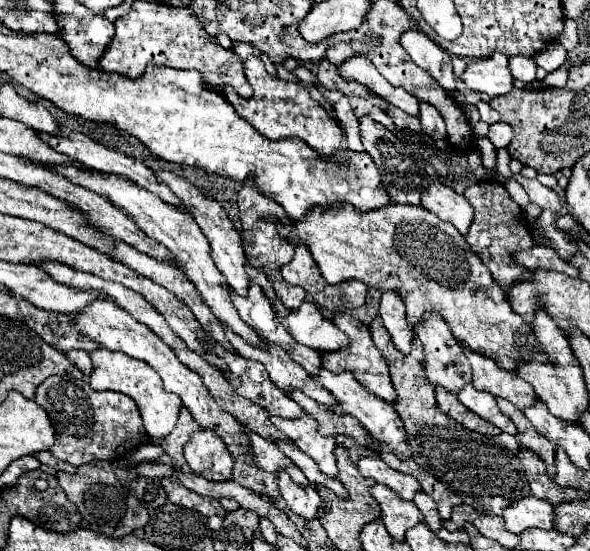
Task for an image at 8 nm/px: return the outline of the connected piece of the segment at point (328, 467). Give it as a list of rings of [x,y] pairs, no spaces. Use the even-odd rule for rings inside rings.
[[[271,413],[267,415],[271,417],[271,421],[275,421],[275,427],[279,427],[289,441],[293,441],[299,449],[303,449],[311,459],[317,461],[323,473],[327,473],[329,477],[337,477],[337,463],[333,455],[337,439],[325,439],[323,435],[319,435],[315,419],[311,419],[307,413],[297,419],[283,419]]]

